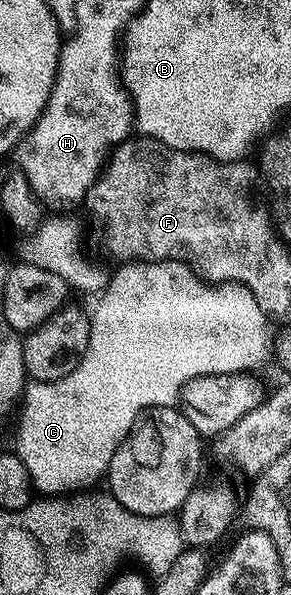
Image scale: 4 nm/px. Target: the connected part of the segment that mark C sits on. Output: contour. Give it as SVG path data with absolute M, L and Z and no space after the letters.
M135 261L133 263L122 264L117 267L118 271L111 273L109 275L109 282L101 293L97 295L94 310L90 314L90 335L88 336L88 348L84 352L84 356L80 360L80 364L76 364L76 368L72 368L72 372L68 372L68 376L64 376L60 380L55 382L34 382L32 388L27 389L22 395L22 400L20 403L20 414L22 410L22 420L18 424L18 447L16 447L16 453L18 459L24 464L24 468L28 468L30 473L30 480L33 489L37 491L39 495L42 496L66 496L69 495L69 490L82 490L85 486L90 486L93 484L97 478L105 479L107 477L110 465L112 464L112 456L116 456L118 451L118 445L124 441L130 435L131 430L134 428L134 423L138 421L139 418L143 417L147 412L152 410L157 410L160 406L174 406L175 403L179 401L182 397L182 389L184 388L186 382L196 378L198 376L208 376L209 374L236 374L247 369L246 365L249 362L256 362L265 358L266 353L271 353L272 350L272 334L270 338L270 325L272 325L271 319L266 315L265 312L260 308L260 304L256 304L256 296L252 296L252 292L244 285L239 282L219 282L217 284L211 285L211 283L198 277L195 271L191 270L190 267L186 266L182 262L140 262Z

